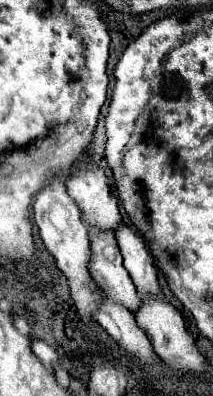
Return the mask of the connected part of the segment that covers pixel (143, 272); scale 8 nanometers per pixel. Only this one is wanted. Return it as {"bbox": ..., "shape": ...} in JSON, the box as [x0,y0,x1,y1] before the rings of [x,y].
{"bbox":[114,222,160,294],"shape":[[[120,222],[114,230],[122,258],[124,268],[132,276],[132,282],[136,284],[140,294],[160,294],[158,286],[158,272],[154,268],[154,260],[144,244],[144,238],[138,234],[138,230],[132,224]]]}

